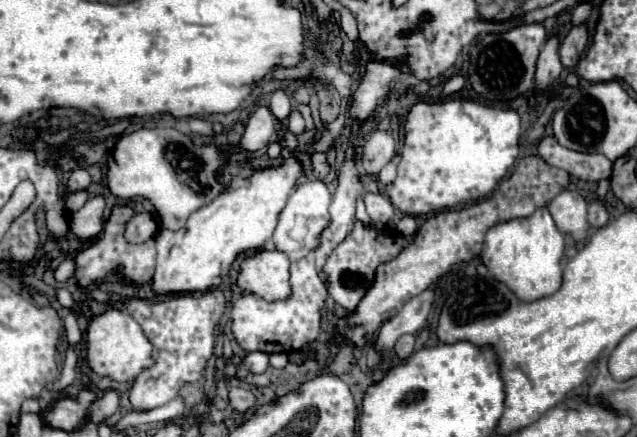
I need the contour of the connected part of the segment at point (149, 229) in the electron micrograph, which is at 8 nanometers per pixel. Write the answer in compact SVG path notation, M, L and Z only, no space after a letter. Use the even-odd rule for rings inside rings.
M136 213L128 223L124 237L128 243L144 243L152 239L158 231L158 225L150 213Z

